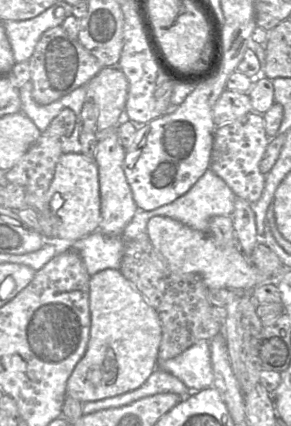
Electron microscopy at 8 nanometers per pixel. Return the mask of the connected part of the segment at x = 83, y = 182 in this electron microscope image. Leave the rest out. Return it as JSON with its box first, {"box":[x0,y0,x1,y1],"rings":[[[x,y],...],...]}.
{"box":[45,153,101,241],"rings":[[[62,153],[46,193],[45,205],[55,234],[62,240],[76,241],[98,231],[101,202],[95,159],[83,153]]]}

